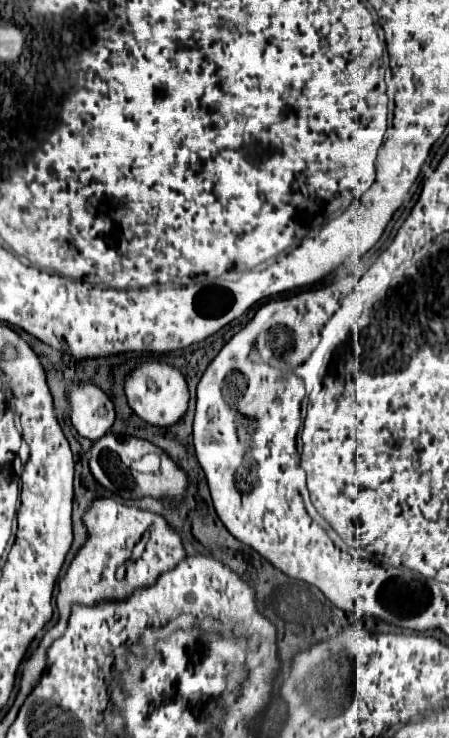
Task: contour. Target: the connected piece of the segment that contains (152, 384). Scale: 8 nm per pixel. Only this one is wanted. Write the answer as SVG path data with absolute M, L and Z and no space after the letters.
M143 362L139 366L135 366L127 376L125 376L125 396L127 402L131 406L131 410L143 418L145 422L153 424L153 426L171 426L175 424L187 410L187 402L189 402L189 390L185 384L183 374L165 364L165 362Z

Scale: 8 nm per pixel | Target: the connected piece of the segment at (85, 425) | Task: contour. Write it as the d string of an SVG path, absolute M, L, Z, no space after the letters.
M71 384L67 388L67 400L71 404L71 422L81 436L95 440L113 426L113 402L95 384Z

